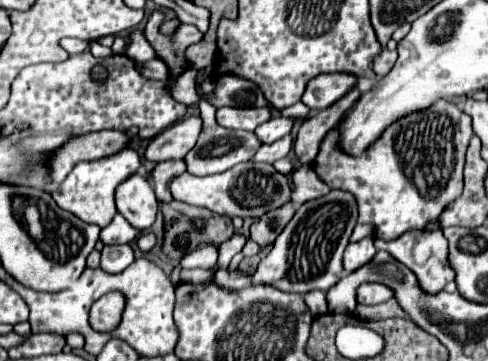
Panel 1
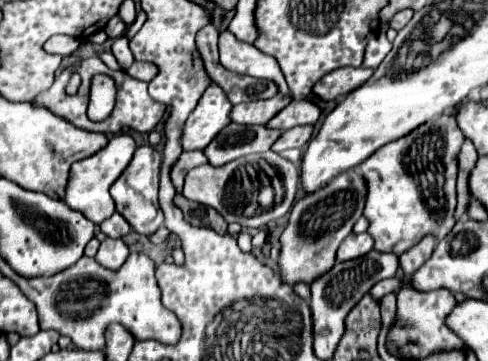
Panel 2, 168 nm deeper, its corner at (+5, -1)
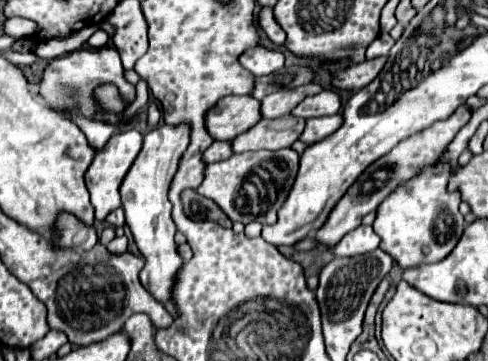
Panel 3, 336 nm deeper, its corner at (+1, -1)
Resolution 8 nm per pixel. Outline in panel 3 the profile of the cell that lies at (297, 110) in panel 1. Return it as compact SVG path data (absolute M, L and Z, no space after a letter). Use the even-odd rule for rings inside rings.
M254 47L254 49L248 49L242 57L240 57L240 63L256 77L262 77L266 73L272 73L276 71L278 67L284 65L284 55L280 51L272 51L272 49L266 49L266 47Z

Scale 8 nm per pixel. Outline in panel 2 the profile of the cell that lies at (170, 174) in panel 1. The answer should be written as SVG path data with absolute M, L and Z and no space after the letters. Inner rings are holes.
M184 151L184 153L178 157L178 161L176 161L176 163L172 165L172 169L170 169L170 179L172 179L174 187L176 187L176 193L180 193L180 187L182 187L182 183L184 183L184 175L186 175L192 167L198 167L198 165L202 165L202 163L206 163L202 151Z

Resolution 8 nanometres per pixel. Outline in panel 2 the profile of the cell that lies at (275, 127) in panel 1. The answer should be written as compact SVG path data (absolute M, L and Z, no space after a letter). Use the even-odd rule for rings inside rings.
M300 99L300 101L288 103L288 107L284 107L278 115L274 115L274 119L266 123L266 127L286 131L298 125L314 125L318 117L320 117L320 109L314 103Z

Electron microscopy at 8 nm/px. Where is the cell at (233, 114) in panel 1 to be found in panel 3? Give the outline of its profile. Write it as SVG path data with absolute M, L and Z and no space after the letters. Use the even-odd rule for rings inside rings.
M308 83L296 89L282 89L276 91L268 97L262 99L262 117L280 117L280 115L288 115L302 99L320 93L324 87L320 83Z

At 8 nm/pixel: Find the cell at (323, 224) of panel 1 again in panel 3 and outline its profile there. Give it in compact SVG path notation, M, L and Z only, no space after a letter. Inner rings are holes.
M464 105L458 107L448 119L434 123L432 127L420 131L420 135L412 135L412 139L404 139L400 141L388 155L380 157L376 163L372 163L372 167L368 167L360 179L348 189L348 193L344 195L344 199L338 201L338 205L332 209L328 221L316 231L316 239L324 245L336 245L348 231L356 229L362 221L362 217L370 211L376 211L378 205L400 185L404 185L408 179L416 177L424 167L432 165L438 161L438 157L444 153L444 149L452 143L452 139L456 137L456 133L470 121L472 111Z

